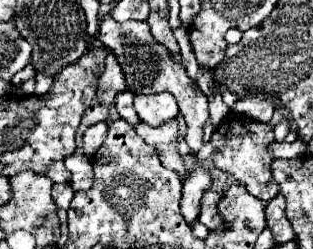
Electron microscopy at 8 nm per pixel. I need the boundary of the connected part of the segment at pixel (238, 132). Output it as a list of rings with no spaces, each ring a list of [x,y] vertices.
[[[227,115],[225,121],[217,127],[217,131],[211,137],[211,143],[217,147],[217,155],[213,157],[213,163],[221,169],[231,173],[239,183],[243,183],[249,193],[261,201],[269,201],[273,199],[279,189],[277,183],[271,177],[271,161],[273,157],[267,153],[267,145],[273,141],[273,127],[269,123],[261,123],[261,121],[253,121],[245,115]]]

